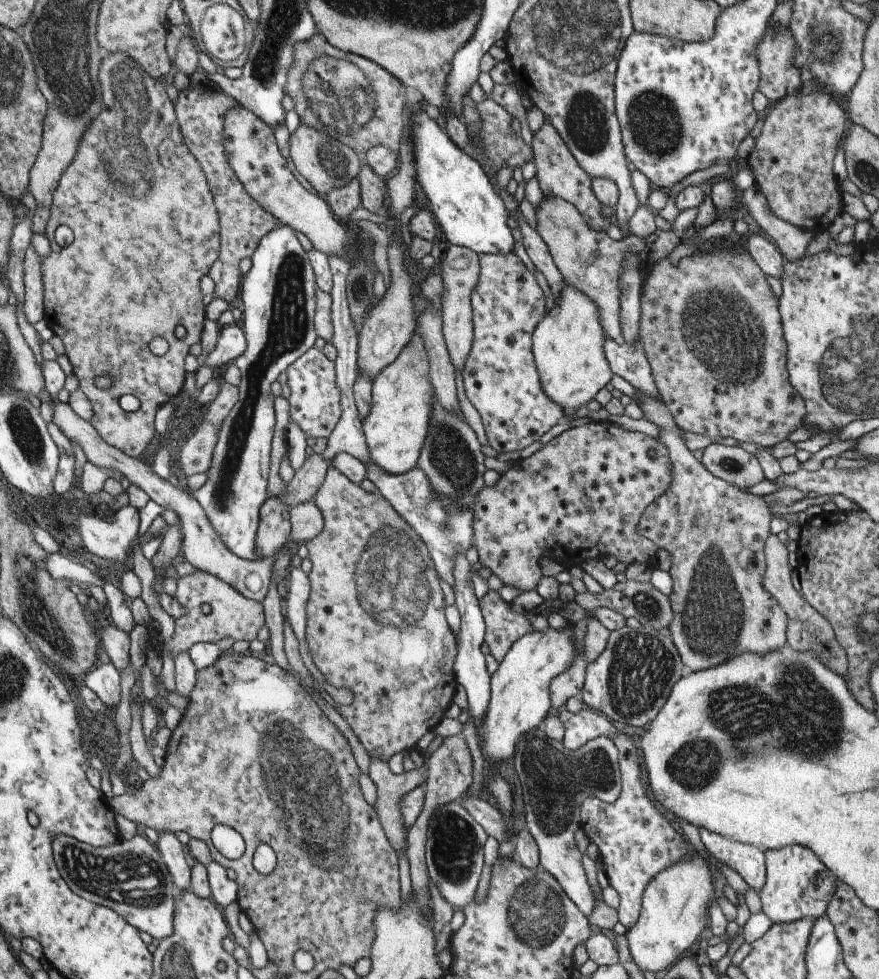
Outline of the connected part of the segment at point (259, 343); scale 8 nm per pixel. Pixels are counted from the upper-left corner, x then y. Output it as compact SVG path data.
M278 226L270 230L258 243L258 248L251 256L250 270L242 280L242 302L244 303L243 321L246 350L232 363L236 364L241 372L238 386L239 397L236 404L230 409L219 430L219 440L216 443L211 466L207 473L207 480L202 488L192 491L198 504L204 508L210 526L216 530L218 538L226 544L226 548L236 554L238 558L247 561L256 561L256 532L259 526L259 510L264 501L270 496L268 477L270 474L270 449L276 414L274 414L274 394L270 386L279 375L308 352L317 334L313 321L316 312L316 277L307 250L305 250L295 232L290 226Z

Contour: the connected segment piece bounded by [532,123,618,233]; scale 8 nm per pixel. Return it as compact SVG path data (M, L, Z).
M544 123L538 132L533 133L532 148L536 165L535 176L538 178L543 196L546 196L546 198L550 198L550 196L564 198L566 202L570 202L578 209L586 224L596 232L606 233L610 224L618 226L615 216L604 216L602 214L601 202L592 190L592 179L589 174L586 174L585 170L582 170L554 125Z

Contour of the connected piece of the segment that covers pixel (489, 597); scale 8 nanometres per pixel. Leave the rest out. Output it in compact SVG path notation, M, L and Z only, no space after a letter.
M488 589L488 594L479 599L479 605L489 654L501 663L514 642L534 629L526 618L527 614L514 612L511 603L504 602L498 591Z

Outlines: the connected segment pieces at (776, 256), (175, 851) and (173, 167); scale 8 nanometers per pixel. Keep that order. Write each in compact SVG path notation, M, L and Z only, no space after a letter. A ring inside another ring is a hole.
M752 235L747 241L747 252L754 258L754 262L762 268L766 276L782 278L784 257L778 252L778 246L772 244L761 235Z
M158 832L155 841L174 884L181 890L191 888L191 868L184 859L184 848L174 832Z
M105 53L101 60L100 86L102 86L102 112L98 118L91 122L86 132L82 134L82 140L78 147L78 152L70 166L66 168L62 174L59 186L54 191L52 208L50 209L50 220L46 224L45 236L50 240L50 255L46 256L42 261L42 282L44 282L44 319L47 325L51 328L53 334L56 334L62 340L65 346L65 355L68 356L70 364L73 366L73 374L79 381L79 389L86 394L88 400L92 403L92 418L90 423L96 429L96 432L110 446L118 448L122 452L129 454L131 457L140 457L144 454L146 447L156 434L154 428L154 416L156 412L171 402L178 394L181 393L186 378L185 358L190 352L192 345L201 342L203 326L205 321L205 305L202 303L202 290L200 290L200 279L206 276L210 267L218 260L220 252L220 224L218 213L210 194L210 189L206 180L206 175L202 172L198 160L188 150L180 125L176 116L175 106L170 101L166 93L165 85L162 81L155 81L147 72L134 62L130 56L117 53ZM61 224L65 224L72 229L74 240L69 246L61 247L54 240L54 231ZM174 324L184 324L186 328L186 338L178 340L174 335ZM154 336L162 336L169 345L169 349L163 356L156 356L148 350L148 344ZM96 376L112 376L114 378L114 386L110 386L108 390L98 390L94 386L94 378ZM124 394L133 394L140 400L140 408L134 412L124 411L118 405L118 399Z

